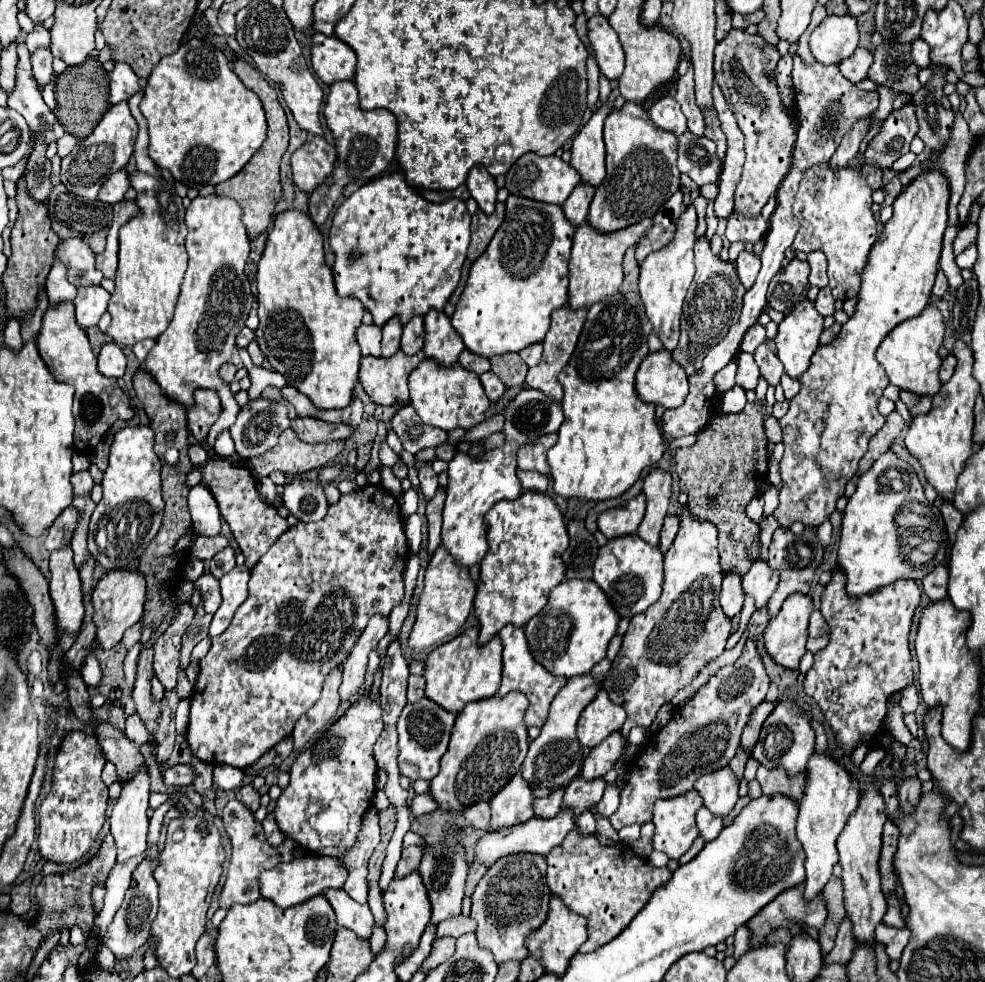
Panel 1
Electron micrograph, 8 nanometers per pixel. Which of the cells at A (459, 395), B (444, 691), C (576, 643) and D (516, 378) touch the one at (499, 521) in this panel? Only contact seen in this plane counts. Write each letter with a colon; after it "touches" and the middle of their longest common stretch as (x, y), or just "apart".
A: apart
B: touches (478, 637)
C: touches (545, 604)
D: apart

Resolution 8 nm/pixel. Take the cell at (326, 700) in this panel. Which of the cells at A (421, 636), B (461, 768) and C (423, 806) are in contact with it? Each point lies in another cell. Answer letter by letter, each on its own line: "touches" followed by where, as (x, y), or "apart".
A: apart
B: apart
C: apart

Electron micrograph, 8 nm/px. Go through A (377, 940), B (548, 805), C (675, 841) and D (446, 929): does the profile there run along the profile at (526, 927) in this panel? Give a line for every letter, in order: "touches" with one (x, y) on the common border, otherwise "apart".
A: apart
B: apart
C: apart
D: touches (474, 922)

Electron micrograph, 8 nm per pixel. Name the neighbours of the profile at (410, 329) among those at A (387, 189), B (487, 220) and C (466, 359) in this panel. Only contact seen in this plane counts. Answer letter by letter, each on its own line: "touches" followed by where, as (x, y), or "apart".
A: touches (413, 317)
B: apart
C: apart

